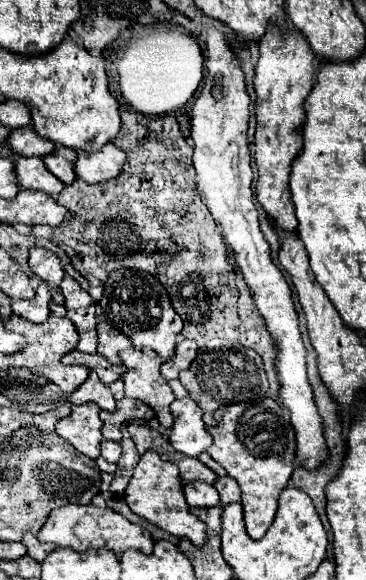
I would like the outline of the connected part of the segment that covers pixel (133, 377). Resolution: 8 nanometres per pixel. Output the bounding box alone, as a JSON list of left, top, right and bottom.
[120,348,174,428]

